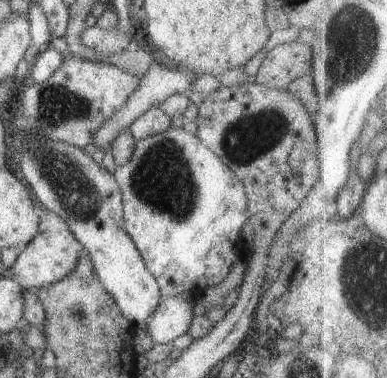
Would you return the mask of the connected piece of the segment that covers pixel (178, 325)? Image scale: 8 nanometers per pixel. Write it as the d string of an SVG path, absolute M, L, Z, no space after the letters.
M182 295L164 298L148 320L146 331L155 344L174 343L192 325L194 308L195 304L186 301Z

